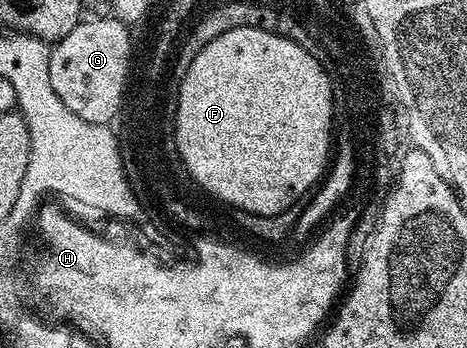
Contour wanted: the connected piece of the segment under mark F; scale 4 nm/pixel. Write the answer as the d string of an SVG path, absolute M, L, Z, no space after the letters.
M238 27L216 36L210 43L205 44L196 53L191 62L190 71L185 78L185 86L180 88L180 109L178 119L178 146L186 154L186 163L194 170L196 180L207 182L211 189L220 192L222 198L230 198L238 206L264 208L267 212L285 210L288 204L300 200L300 192L304 186L316 176L316 168L322 167L322 153L324 152L324 118L330 117L330 100L333 98L333 84L331 75L300 44L282 35L256 27Z

